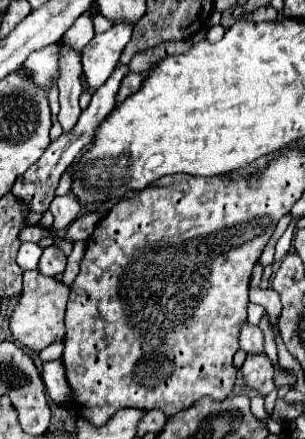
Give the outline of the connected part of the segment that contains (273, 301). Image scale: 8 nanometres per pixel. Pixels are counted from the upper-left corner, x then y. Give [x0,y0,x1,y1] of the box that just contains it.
[249,286,281,324]

